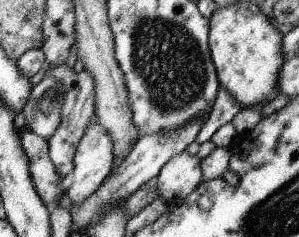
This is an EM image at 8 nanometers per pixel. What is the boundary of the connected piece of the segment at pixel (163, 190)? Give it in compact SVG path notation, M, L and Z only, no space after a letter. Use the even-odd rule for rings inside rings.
M186 150L174 154L157 173L156 194L166 203L188 196L202 181L200 162Z

